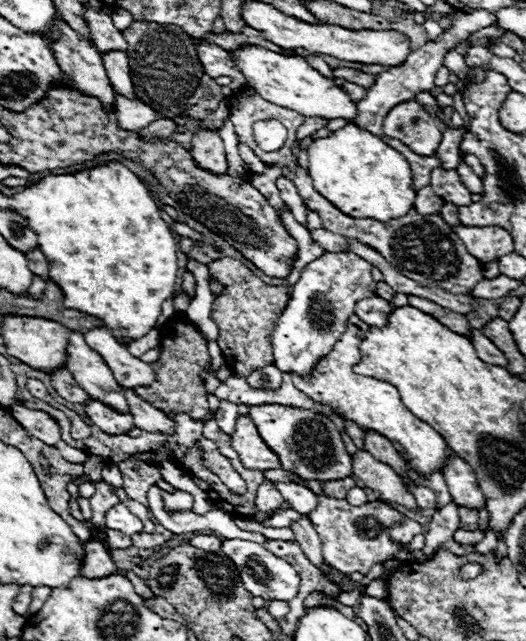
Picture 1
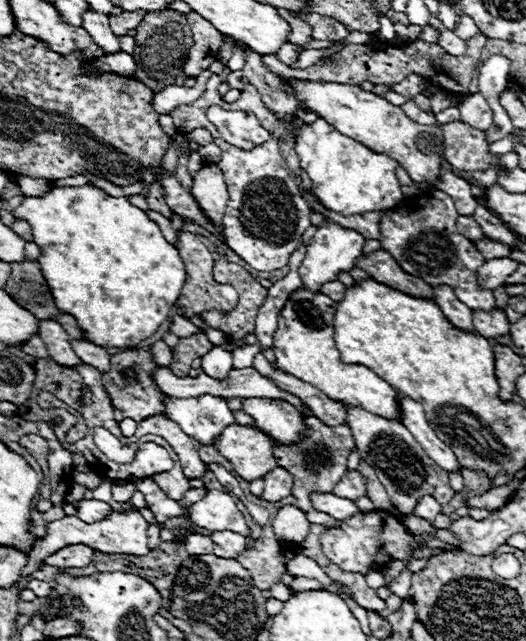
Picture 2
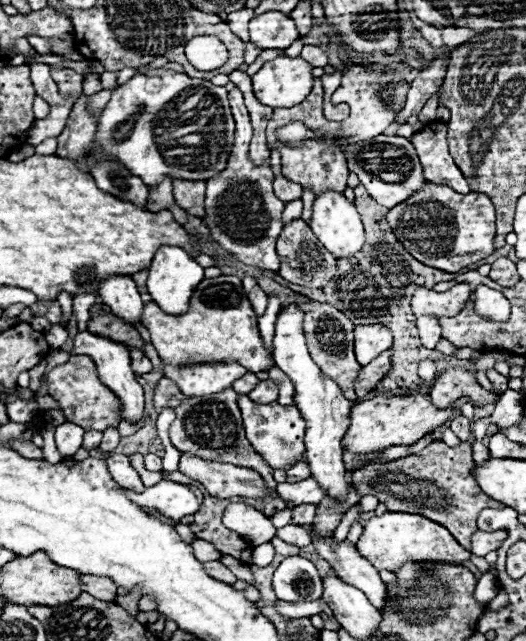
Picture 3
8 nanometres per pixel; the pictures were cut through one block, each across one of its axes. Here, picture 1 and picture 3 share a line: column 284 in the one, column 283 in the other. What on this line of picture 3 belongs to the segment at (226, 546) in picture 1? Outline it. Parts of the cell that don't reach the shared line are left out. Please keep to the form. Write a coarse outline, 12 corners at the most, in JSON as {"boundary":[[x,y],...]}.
{"boundary":[[300,556],[274,572],[284,602],[312,602],[322,594],[320,574]]}

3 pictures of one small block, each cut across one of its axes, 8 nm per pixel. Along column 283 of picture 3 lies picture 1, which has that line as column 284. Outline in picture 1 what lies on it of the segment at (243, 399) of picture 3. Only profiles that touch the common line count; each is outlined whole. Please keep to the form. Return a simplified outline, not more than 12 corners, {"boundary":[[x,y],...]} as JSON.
{"boundary":[[282,404],[248,416],[284,470],[320,482],[352,474],[334,422]]}

